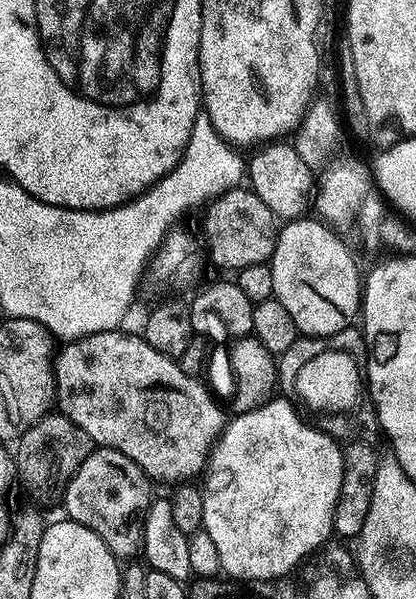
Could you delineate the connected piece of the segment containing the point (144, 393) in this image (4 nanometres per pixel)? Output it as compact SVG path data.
M110 329L68 341L53 357L55 366L55 405L96 446L129 455L137 467L155 483L187 483L207 468L207 457L223 431L223 409L211 398L200 378L185 375L176 358L149 347L138 332Z

